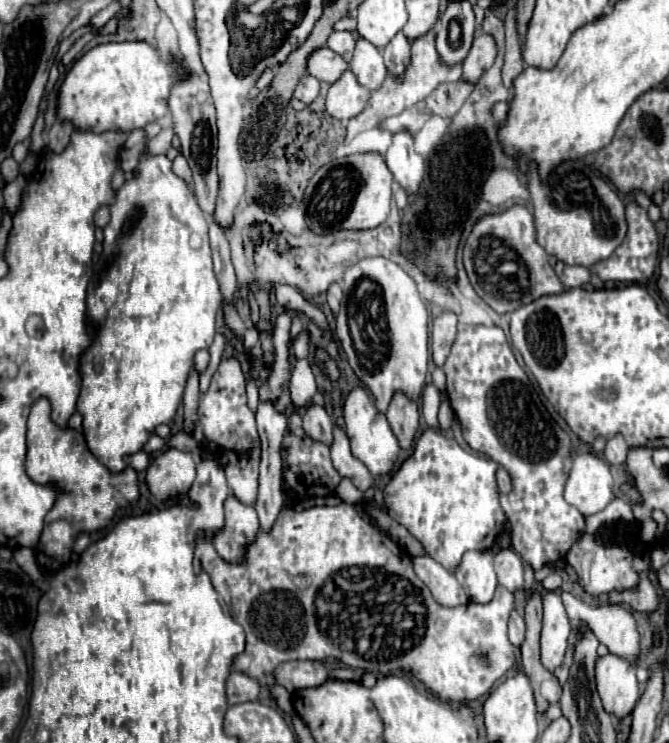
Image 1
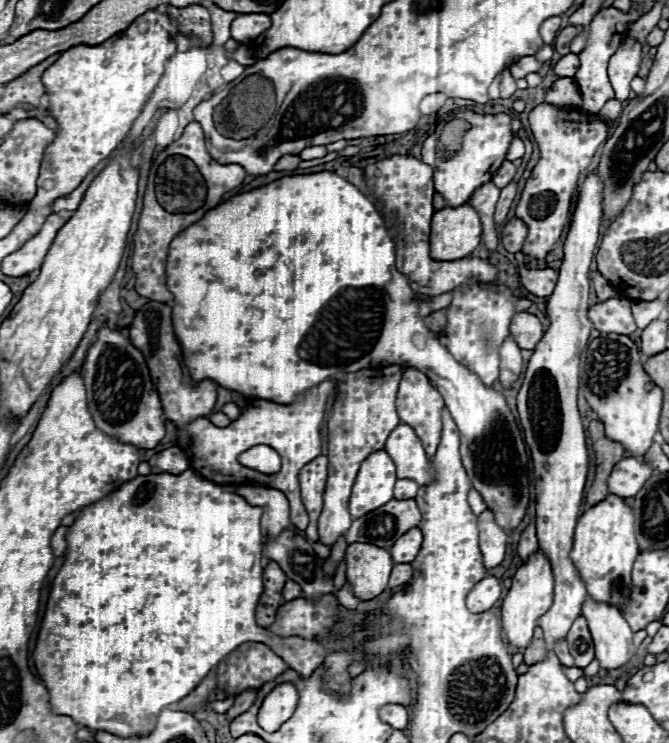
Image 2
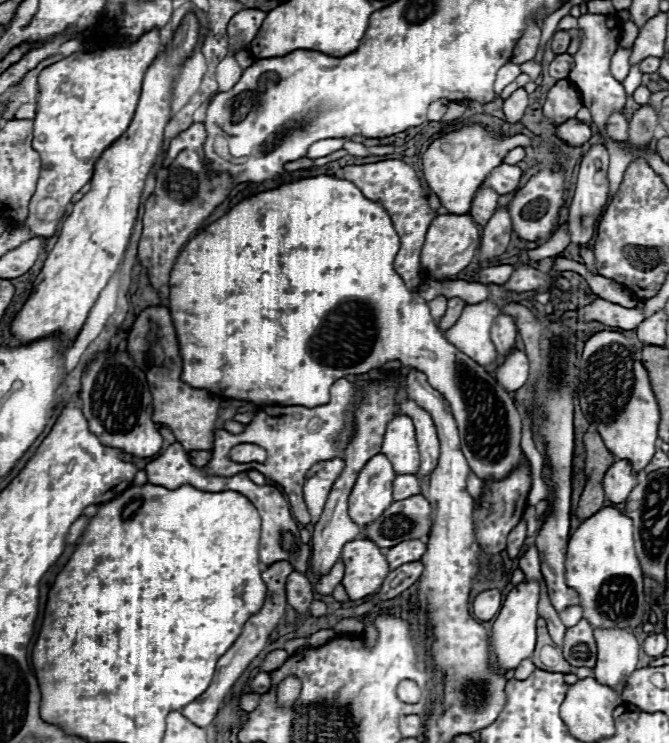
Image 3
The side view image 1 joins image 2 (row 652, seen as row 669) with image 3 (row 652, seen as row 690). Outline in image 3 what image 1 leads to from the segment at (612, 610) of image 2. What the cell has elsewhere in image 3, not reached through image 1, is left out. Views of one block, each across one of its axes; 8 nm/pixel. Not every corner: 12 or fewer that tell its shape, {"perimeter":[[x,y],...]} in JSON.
{"perimeter":[[594,630],[594,678],[614,688],[636,670],[630,630]]}

